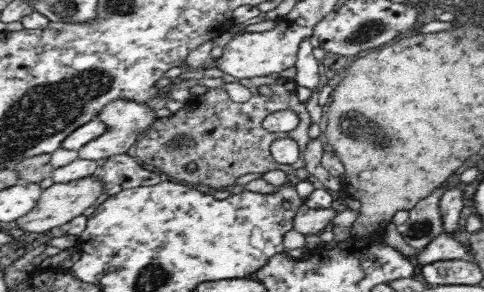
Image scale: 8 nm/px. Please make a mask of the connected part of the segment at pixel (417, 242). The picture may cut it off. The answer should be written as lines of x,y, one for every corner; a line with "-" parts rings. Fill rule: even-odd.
443,185
434,189
426,199
408,210
408,219
397,227
406,242
418,250
424,249
444,231
439,199
446,190

